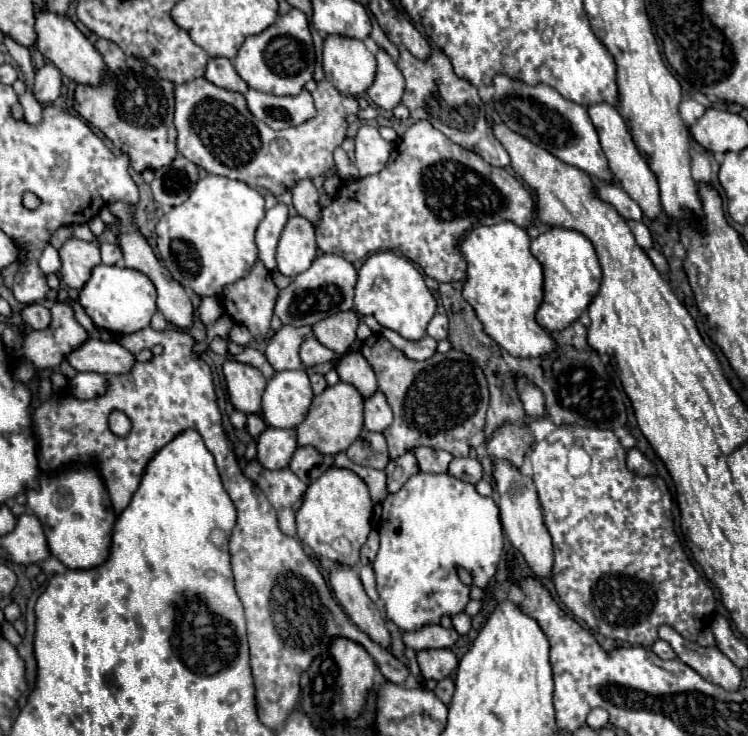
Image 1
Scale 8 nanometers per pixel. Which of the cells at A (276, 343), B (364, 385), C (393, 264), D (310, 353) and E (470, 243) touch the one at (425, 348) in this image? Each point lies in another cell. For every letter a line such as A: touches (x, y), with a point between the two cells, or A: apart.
A: apart
B: apart
C: touches (403, 336)
D: apart
E: apart

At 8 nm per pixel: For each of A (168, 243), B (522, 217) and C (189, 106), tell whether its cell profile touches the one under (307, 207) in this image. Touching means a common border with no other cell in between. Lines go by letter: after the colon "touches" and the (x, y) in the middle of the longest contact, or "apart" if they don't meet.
A: apart
B: touches (320, 217)
C: touches (299, 179)

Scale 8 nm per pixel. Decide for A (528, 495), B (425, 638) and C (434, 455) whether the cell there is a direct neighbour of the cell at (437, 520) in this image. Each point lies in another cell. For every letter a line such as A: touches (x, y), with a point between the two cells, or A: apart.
A: touches (500, 520)
B: touches (421, 627)
C: touches (432, 473)

